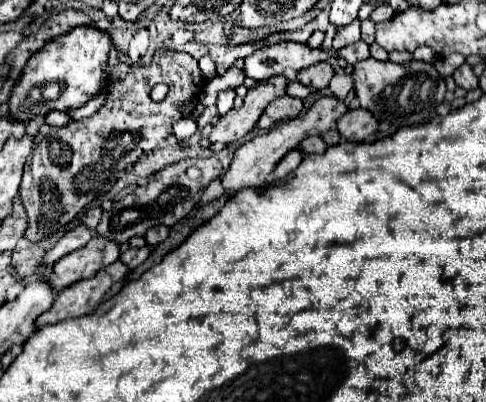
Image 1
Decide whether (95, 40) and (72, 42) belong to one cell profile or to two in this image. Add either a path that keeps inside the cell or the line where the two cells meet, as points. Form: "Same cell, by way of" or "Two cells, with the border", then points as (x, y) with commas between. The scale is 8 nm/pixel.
Same cell, by way of (81, 39)

